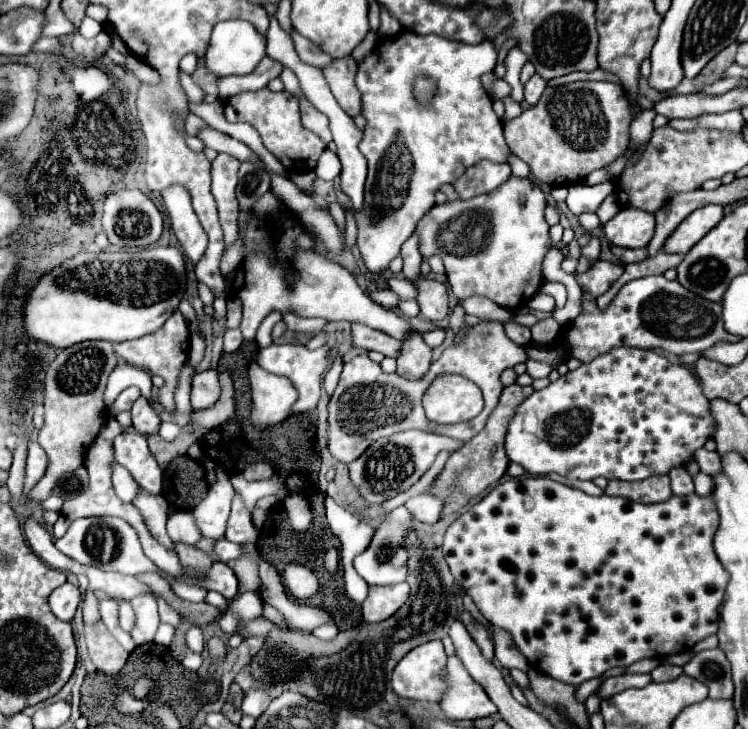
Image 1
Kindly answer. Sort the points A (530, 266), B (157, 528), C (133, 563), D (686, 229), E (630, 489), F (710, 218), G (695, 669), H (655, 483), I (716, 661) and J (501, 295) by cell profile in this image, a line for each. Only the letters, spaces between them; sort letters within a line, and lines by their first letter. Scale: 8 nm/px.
A J
B
C
D F
E H
G I

